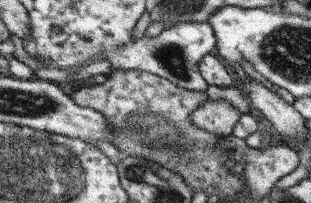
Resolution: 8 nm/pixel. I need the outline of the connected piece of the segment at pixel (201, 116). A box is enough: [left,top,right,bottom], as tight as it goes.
[189,98,243,137]

